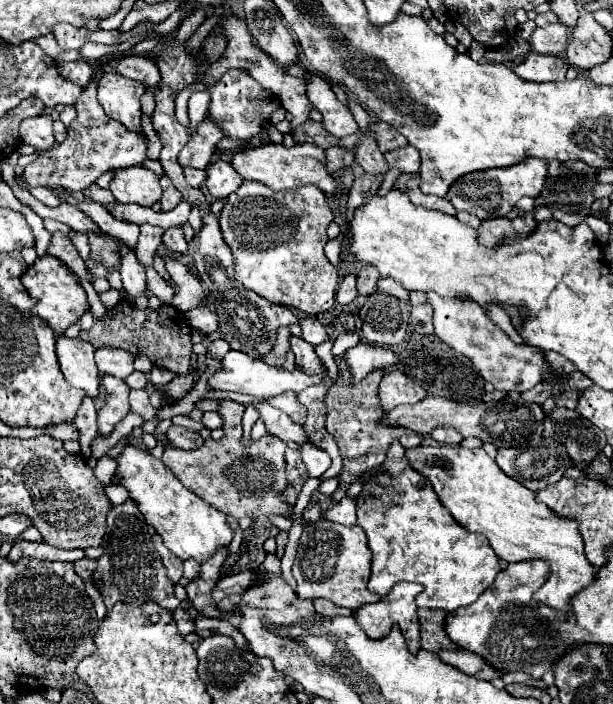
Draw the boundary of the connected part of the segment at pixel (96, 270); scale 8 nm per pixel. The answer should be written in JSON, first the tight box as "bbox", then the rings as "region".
{"bbox":[87,232,123,278],"region":[[[89,232],[89,244],[91,244],[91,254],[87,260],[87,270],[97,276],[97,278],[107,278],[109,272],[119,270],[121,264],[121,252],[119,248],[123,246],[123,240],[115,240],[115,236],[107,236],[101,232]]]}

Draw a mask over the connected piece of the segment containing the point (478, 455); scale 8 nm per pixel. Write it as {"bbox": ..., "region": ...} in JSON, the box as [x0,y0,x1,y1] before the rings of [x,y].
{"bbox":[405,446,597,612],"region":[[[417,446],[417,448],[409,448],[405,452],[405,456],[417,472],[421,472],[423,476],[427,476],[433,482],[433,488],[435,488],[441,504],[451,512],[451,516],[463,528],[485,534],[491,542],[491,548],[495,550],[495,554],[501,560],[507,560],[507,562],[545,560],[549,564],[551,574],[545,584],[533,594],[533,599],[545,606],[551,606],[555,610],[571,612],[571,598],[577,592],[581,592],[583,588],[587,588],[587,584],[591,584],[591,580],[595,580],[595,574],[597,574],[595,566],[591,566],[589,560],[585,558],[583,538],[581,538],[577,520],[557,516],[555,512],[551,512],[551,508],[537,502],[535,492],[531,492],[523,484],[515,482],[513,478],[509,478],[505,472],[501,472],[501,468],[495,464],[495,460],[483,448],[469,450],[463,446]]]}

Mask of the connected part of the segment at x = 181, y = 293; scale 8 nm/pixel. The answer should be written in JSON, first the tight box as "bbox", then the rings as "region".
{"bbox":[165,258,205,312],"region":[[[165,258],[165,266],[177,284],[177,292],[173,298],[173,306],[187,312],[195,306],[199,306],[199,300],[205,300],[205,290],[201,282],[187,270],[185,264],[181,264],[179,258]]]}

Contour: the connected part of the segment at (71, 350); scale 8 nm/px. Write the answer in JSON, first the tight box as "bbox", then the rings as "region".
{"bbox":[57,338,99,396],"region":[[[57,338],[57,356],[65,380],[87,392],[87,396],[99,396],[99,372],[93,362],[95,348],[81,338]]]}

